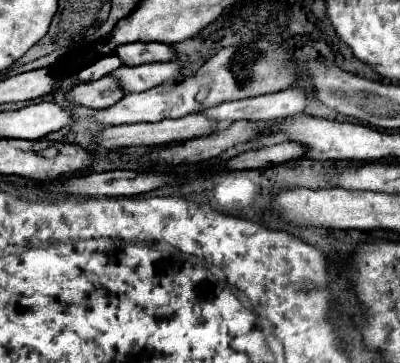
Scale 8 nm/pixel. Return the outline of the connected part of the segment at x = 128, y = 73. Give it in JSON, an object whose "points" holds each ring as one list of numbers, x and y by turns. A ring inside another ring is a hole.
{"points":[[170,60,170,62,158,62,158,64,142,64,142,66,120,66,110,72,110,76,118,78,120,88,130,94,130,92,144,92,150,90,166,80,178,78,180,76,180,62]]}

